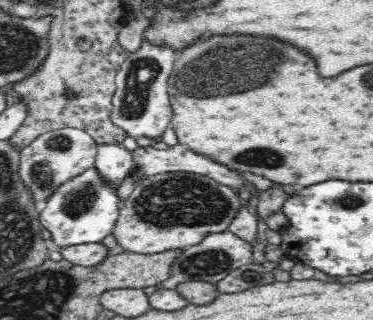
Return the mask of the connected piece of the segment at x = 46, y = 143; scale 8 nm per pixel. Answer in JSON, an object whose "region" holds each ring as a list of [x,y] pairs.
{"region":[[[64,128],[64,130],[42,134],[40,138],[36,138],[20,150],[18,175],[20,175],[20,181],[32,193],[34,205],[38,202],[46,202],[61,184],[67,183],[71,178],[84,174],[86,170],[92,168],[95,164],[98,147],[84,130]]]}

